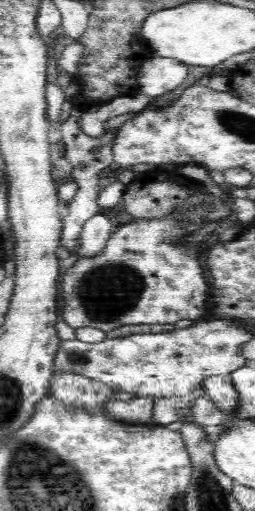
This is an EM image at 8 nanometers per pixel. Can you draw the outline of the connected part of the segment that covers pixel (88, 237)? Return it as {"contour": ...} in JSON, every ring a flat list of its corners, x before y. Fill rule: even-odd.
{"contour":[[100,212,90,218,84,225,80,236,80,249,78,250,79,259,92,258,102,254,102,250,108,244,108,238,112,236,114,226,109,216]]}

